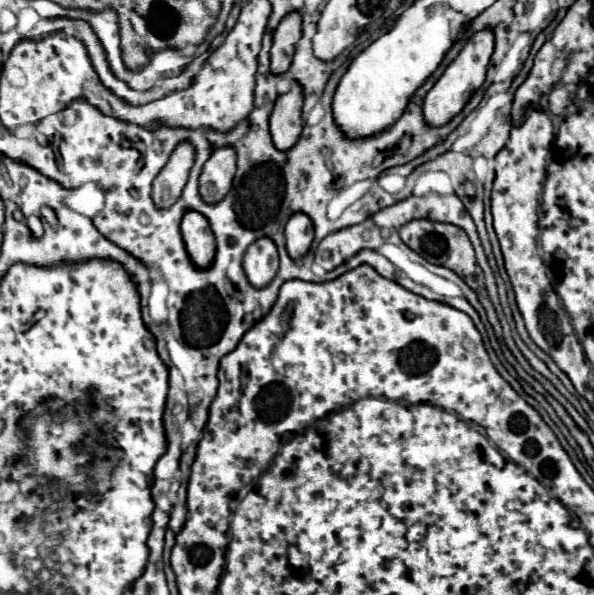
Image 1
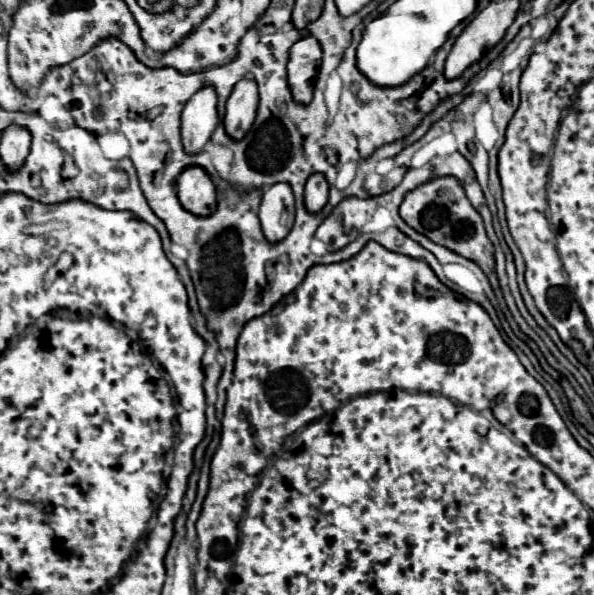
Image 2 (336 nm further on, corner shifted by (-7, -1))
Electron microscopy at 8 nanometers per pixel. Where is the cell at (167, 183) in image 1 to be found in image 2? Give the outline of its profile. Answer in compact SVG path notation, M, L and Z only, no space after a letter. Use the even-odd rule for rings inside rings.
M203 86L189 98L181 114L181 138L185 150L189 154L201 152L211 140L217 124L217 92L211 86Z

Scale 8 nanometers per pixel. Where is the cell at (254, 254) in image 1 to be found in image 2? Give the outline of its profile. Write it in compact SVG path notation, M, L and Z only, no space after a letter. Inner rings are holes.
M273 184L265 190L259 220L269 242L283 240L295 222L295 198L289 184Z

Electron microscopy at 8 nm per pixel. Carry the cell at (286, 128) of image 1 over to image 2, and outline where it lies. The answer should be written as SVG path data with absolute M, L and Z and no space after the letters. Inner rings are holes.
M303 36L289 50L289 88L297 102L311 102L313 86L317 80L317 68L321 60L321 46L315 36Z

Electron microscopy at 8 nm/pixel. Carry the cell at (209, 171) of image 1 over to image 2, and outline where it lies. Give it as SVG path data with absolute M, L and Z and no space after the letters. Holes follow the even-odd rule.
M243 78L235 84L229 100L227 100L227 114L225 114L225 130L235 140L241 140L255 122L255 112L259 104L257 84L251 78Z

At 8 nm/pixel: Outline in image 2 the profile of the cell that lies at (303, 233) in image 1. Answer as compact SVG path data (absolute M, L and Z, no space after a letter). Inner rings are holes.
M321 172L309 176L305 184L305 206L309 212L319 212L327 204L329 196L329 182Z

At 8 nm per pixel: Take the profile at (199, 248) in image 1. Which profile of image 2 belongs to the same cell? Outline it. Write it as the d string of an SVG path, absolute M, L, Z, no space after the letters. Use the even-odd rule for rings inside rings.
M185 168L177 180L177 196L185 210L209 216L217 206L217 192L211 176L203 168Z

